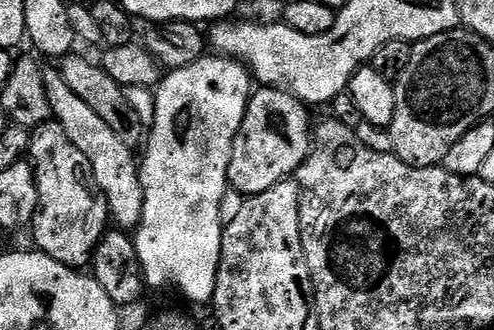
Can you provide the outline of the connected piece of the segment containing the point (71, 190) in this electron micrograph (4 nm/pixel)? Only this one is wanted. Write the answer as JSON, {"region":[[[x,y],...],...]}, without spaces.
{"region":[[[54,118],[30,129],[30,134],[31,145],[27,156],[35,169],[37,186],[37,208],[29,225],[29,233],[35,239],[34,247],[67,268],[86,269],[95,247],[109,231],[107,199],[95,187],[89,162],[81,150],[69,142],[69,134],[61,130]]]}

